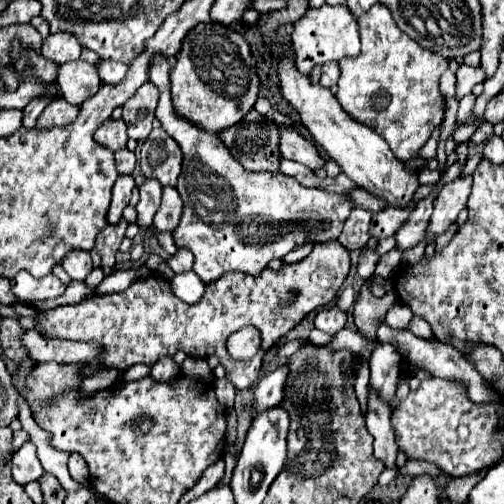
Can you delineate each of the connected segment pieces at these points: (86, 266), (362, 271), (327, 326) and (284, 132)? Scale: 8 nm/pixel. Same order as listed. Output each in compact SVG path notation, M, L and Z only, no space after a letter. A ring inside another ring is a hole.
M72 249L64 261L62 261L62 267L64 271L72 277L72 279L86 279L88 273L92 271L92 257L88 251L78 251L78 249Z
M368 251L368 253L364 253L364 255L360 257L360 261L358 261L358 275L360 275L362 279L368 279L368 277L372 277L376 263L378 263L378 255L376 255L374 251Z
M338 307L322 309L316 315L316 329L328 335L336 335L340 329L344 329L344 325L346 325L346 313L340 311Z
M280 125L280 153L282 157L286 159L292 159L292 161L298 161L310 169L318 169L318 167L324 167L324 159L320 157L318 149L306 141L296 129L292 127L286 127L286 125Z

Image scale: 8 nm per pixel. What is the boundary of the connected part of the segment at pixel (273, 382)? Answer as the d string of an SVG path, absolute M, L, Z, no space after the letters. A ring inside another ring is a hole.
M282 365L276 371L264 375L256 383L256 391L254 391L254 395L256 395L256 401L254 401L255 412L278 405L284 399L284 389L286 389L288 375L290 375L288 365Z

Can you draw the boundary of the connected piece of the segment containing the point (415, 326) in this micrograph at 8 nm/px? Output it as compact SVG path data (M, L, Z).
M414 317L414 319L410 321L410 329L414 331L414 335L418 335L418 337L422 337L422 339L432 339L432 337L434 337L430 325L428 325L426 321L422 321L422 317Z

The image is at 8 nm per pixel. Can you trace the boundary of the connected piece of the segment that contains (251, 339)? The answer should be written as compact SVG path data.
M242 327L228 337L226 347L232 359L252 359L260 351L260 331L256 327Z

